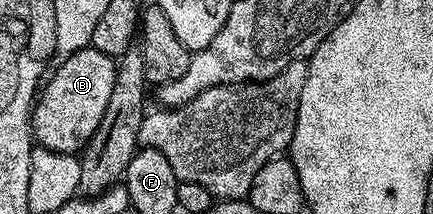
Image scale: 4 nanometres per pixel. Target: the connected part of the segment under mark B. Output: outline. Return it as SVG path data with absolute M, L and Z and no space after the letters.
M93 46L77 50L65 56L58 69L47 78L45 85L37 92L36 102L30 113L30 130L32 139L39 147L54 152L77 154L86 146L100 125L108 107L108 100L114 89L116 75L115 58L104 54Z

